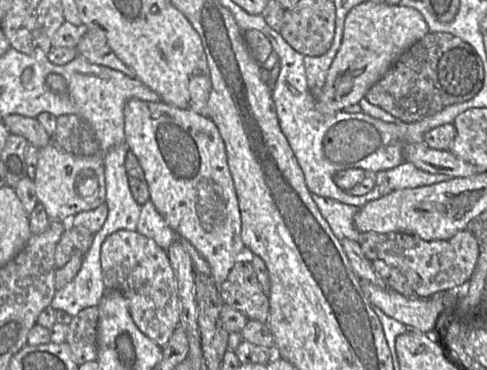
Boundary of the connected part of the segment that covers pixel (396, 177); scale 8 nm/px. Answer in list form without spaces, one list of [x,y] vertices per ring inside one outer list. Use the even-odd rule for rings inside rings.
[[[403,162],[394,168],[379,171],[374,174],[374,177],[375,185],[370,192],[364,195],[365,198],[369,199],[363,203],[377,200],[395,190],[429,186],[451,179],[444,174],[431,174],[420,170],[409,162]]]

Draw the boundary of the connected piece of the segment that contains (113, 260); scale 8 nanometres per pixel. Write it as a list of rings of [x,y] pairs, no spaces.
[[[119,230],[103,242],[100,260],[106,289],[123,294],[135,325],[158,346],[164,347],[180,321],[177,283],[166,251],[136,230]]]

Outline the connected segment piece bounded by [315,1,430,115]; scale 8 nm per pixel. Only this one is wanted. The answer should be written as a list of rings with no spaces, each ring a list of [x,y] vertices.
[[[372,1],[353,7],[345,18],[341,46],[328,70],[322,92],[316,97],[316,109],[324,115],[334,115],[358,104],[398,57],[429,32],[423,16],[410,7]]]

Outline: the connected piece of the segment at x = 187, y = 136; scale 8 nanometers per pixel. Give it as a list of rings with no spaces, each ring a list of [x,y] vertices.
[[[130,99],[124,109],[124,142],[138,159],[149,188],[150,201],[169,227],[188,240],[208,262],[217,286],[228,277],[246,249],[241,239],[241,216],[225,144],[217,126],[207,116],[160,102]]]

